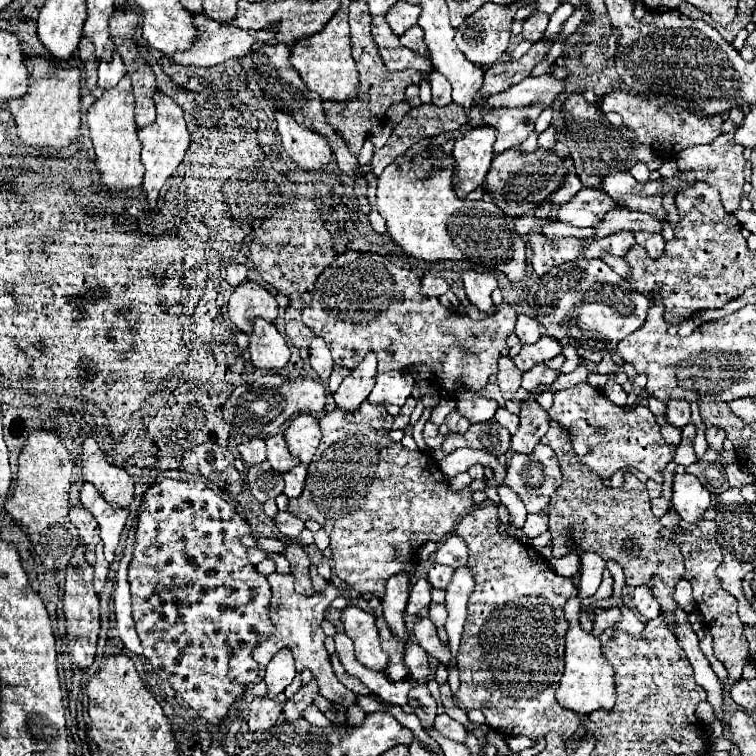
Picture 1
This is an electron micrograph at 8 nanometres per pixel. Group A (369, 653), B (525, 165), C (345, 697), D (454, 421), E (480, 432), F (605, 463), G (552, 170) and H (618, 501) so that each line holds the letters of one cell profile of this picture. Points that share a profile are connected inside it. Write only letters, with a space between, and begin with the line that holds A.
A
B G
C
D
E
F
H

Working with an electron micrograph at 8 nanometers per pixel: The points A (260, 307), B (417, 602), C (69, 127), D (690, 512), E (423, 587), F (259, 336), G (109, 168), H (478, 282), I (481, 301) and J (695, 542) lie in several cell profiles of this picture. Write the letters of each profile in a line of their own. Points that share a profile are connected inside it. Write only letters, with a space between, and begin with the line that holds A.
A
B E
C
D
F
G
H I
J

